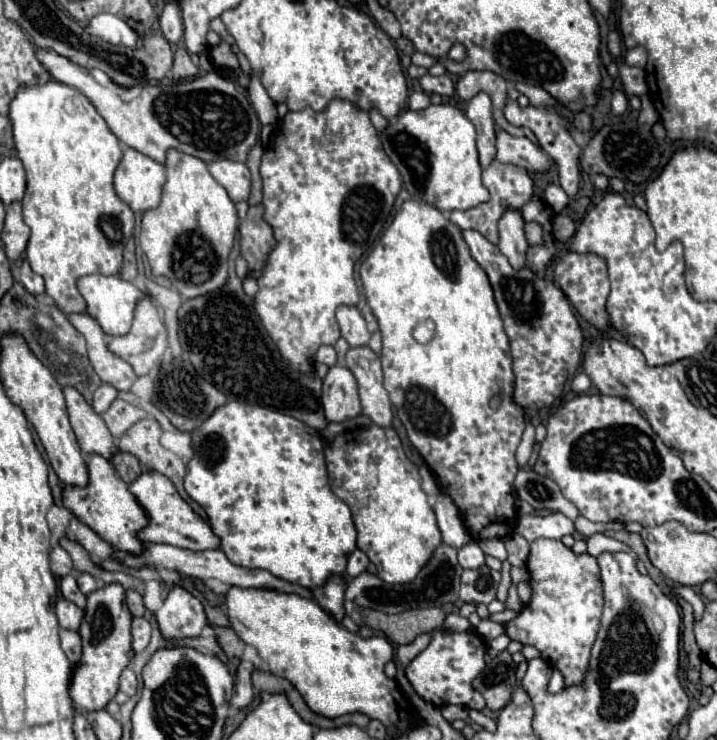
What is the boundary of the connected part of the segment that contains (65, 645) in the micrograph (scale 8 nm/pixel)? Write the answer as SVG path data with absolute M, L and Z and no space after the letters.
M60 630L60 640L62 640L62 650L66 652L68 660L72 664L78 664L80 662L80 656L82 656L82 640L78 636L78 632L72 632L72 630Z

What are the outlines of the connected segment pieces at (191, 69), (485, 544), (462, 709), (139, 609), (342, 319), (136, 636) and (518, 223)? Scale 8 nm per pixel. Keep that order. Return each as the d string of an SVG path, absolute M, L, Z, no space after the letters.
M184 48L176 50L174 54L174 68L172 68L174 80L182 80L182 78L194 78L198 74L198 66L190 60L188 52Z
M494 538L494 540L480 540L478 546L484 550L484 554L488 556L494 556L498 560L506 560L506 548L504 548L504 542L500 538Z
M444 706L444 708L441 708L441 713L447 721L468 718L468 708L466 706Z
M136 590L126 592L126 602L128 602L128 608L134 616L144 616L146 614L146 606L142 602L142 596Z
M340 306L338 312L336 312L336 318L338 318L338 324L340 324L342 336L348 340L350 346L368 346L370 332L368 332L366 320L358 312L358 308Z
M148 618L132 620L132 648L134 648L134 652L142 652L148 646L150 634L152 634L152 624Z
M506 208L498 222L498 228L500 228L500 242L498 242L500 252L510 260L514 268L524 268L528 242L524 234L522 214L514 208Z

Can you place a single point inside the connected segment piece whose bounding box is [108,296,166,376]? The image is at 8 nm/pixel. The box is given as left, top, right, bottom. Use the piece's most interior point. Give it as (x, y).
(143, 346)

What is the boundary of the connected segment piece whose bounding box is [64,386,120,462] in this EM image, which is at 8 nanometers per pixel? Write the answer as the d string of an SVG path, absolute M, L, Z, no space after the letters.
M64 388L66 396L66 406L70 414L70 422L74 428L74 434L78 438L78 444L84 452L84 456L90 454L100 454L108 462L118 454L118 446L114 444L114 438L102 420L100 414L92 410L92 406L82 398L82 394L74 388Z

